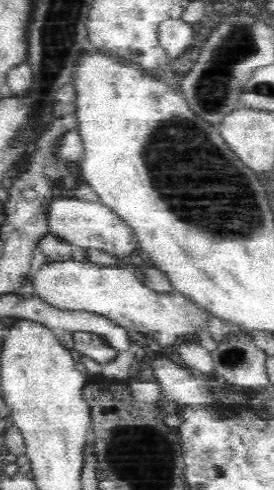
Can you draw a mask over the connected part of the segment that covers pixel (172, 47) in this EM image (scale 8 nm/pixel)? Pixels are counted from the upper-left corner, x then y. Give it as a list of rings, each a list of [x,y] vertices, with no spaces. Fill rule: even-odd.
[[[184,18],[167,19],[159,23],[159,42],[169,55],[178,55],[194,44],[198,35],[194,25]]]

